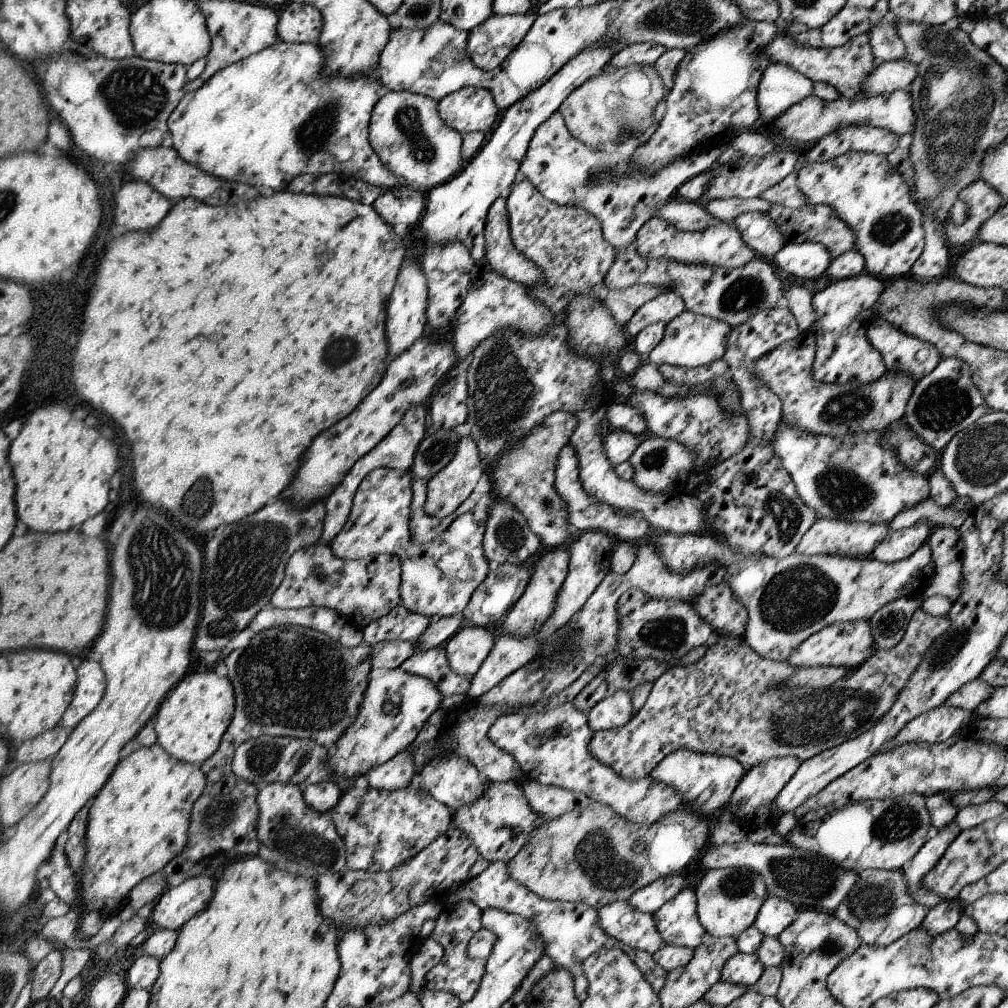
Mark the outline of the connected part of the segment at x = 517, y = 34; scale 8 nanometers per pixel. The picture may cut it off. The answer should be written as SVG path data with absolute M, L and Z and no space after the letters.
M494 14L469 32L467 49L470 60L479 68L491 71L498 68L523 42L535 24L536 14Z

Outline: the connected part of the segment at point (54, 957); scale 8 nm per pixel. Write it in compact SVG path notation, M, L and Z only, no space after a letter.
M56 947L44 960L41 960L34 966L34 972L31 978L32 1003L48 997L62 973L62 947Z

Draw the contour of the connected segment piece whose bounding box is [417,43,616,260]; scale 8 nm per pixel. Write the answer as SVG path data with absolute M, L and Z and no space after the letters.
M599 43L597 47L583 50L578 57L564 65L550 81L528 93L500 115L482 148L469 163L464 164L461 172L436 189L428 191L427 212L417 228L421 232L420 237L425 240L425 248L434 244L461 242L474 260L480 260L485 255L486 214L502 194L502 190L510 190L518 166L523 162L536 130L559 110L562 102L575 88L602 72L611 56L616 54L615 48L611 44Z

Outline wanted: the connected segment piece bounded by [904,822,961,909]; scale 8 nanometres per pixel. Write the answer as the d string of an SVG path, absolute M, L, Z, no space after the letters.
M952 822L946 828L934 831L926 844L916 853L910 864L910 868L904 870L907 880L907 889L916 899L916 902L932 908L944 900L937 894L929 893L923 887L923 878L929 870L940 860L948 845L960 834L961 830L956 823Z

